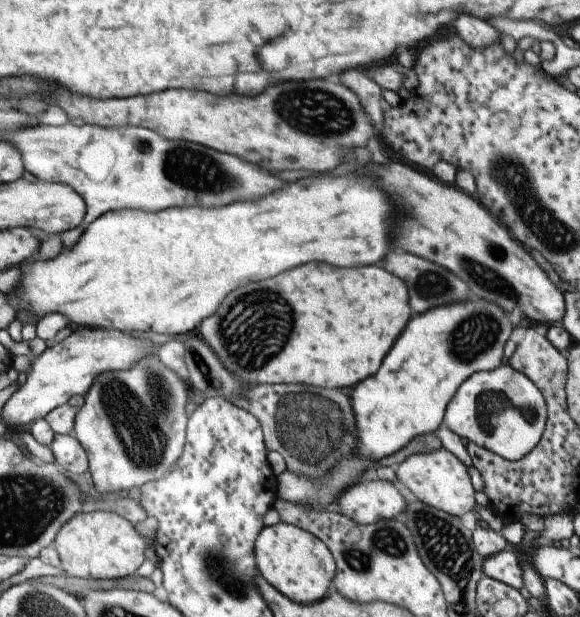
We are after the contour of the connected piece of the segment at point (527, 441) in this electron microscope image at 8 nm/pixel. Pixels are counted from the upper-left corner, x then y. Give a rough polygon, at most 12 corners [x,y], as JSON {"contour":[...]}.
{"contour":[[500,364],[474,372],[441,425],[502,459],[538,444],[540,390]]}

